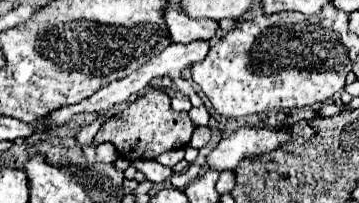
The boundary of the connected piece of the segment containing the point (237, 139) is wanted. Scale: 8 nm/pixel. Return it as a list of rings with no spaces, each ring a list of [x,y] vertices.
[[[291,124],[281,126],[259,126],[259,128],[237,128],[229,138],[223,138],[217,148],[207,156],[209,170],[225,172],[235,170],[241,160],[255,154],[275,152],[281,144],[291,138]]]

